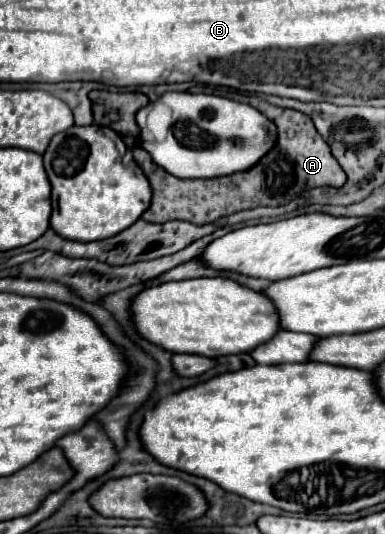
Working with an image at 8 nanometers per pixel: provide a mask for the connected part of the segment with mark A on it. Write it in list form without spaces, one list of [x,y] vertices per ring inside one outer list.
[[[232,93],[230,97],[256,107],[278,125],[276,147],[268,155],[264,155],[260,163],[256,163],[252,169],[244,173],[234,173],[230,177],[216,177],[216,179],[186,179],[186,181],[168,175],[162,167],[158,167],[150,159],[150,155],[144,149],[134,147],[132,149],[134,159],[142,167],[154,191],[152,205],[144,213],[144,221],[166,223],[166,221],[180,219],[180,221],[190,221],[194,225],[204,225],[204,223],[214,223],[220,217],[238,213],[242,209],[286,205],[300,193],[314,187],[324,187],[324,185],[342,187],[346,183],[346,173],[330,153],[330,147],[326,145],[326,141],[318,135],[308,115],[294,109],[274,107],[256,95],[242,97],[242,93]]]

